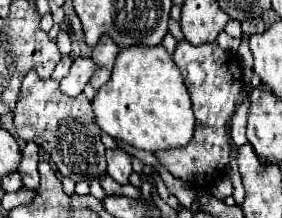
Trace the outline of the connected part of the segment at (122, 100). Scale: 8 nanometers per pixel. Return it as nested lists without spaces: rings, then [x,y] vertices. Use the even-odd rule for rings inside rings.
[[[157,44],[155,48],[151,46],[131,46],[131,48],[121,48],[113,66],[111,80],[97,90],[93,98],[93,112],[97,116],[97,124],[101,126],[103,132],[107,132],[113,138],[121,138],[135,148],[157,152],[157,150],[167,150],[167,148],[179,148],[185,146],[191,136],[193,136],[193,110],[191,110],[191,100],[189,92],[185,88],[183,76],[179,68],[175,68],[175,62],[171,54]]]

